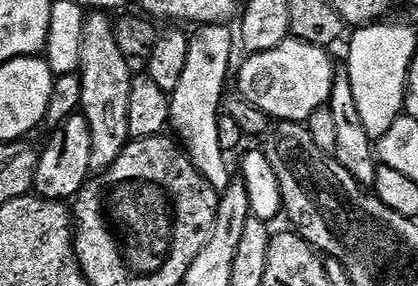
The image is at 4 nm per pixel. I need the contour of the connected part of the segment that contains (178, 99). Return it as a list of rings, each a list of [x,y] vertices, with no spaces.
[[[201,25],[200,30],[190,38],[190,56],[186,58],[186,68],[182,72],[182,84],[170,96],[171,121],[174,131],[188,158],[198,168],[201,176],[217,192],[223,192],[234,180],[234,174],[228,171],[229,160],[218,142],[218,124],[222,115],[222,103],[226,97],[224,91],[224,54],[234,46],[234,34],[227,25]]]

